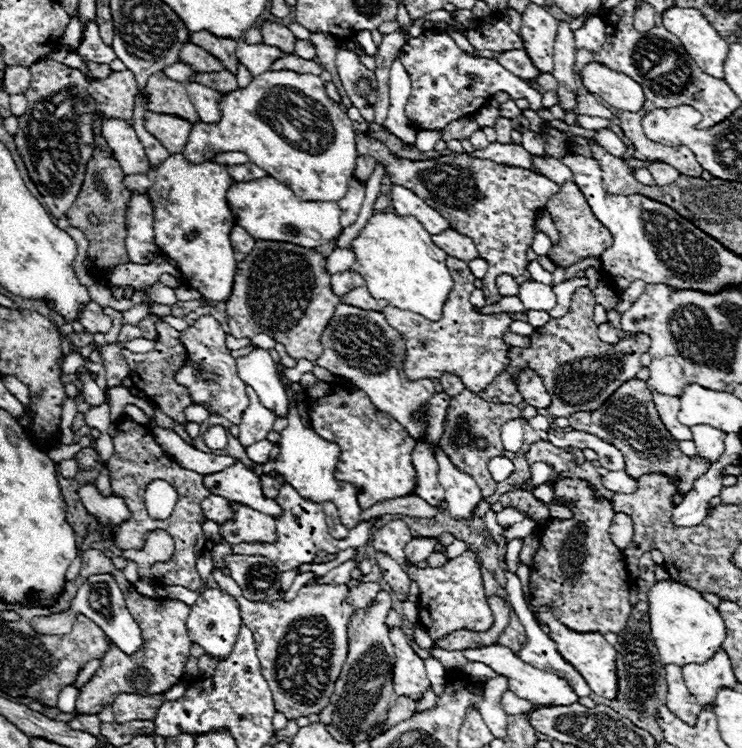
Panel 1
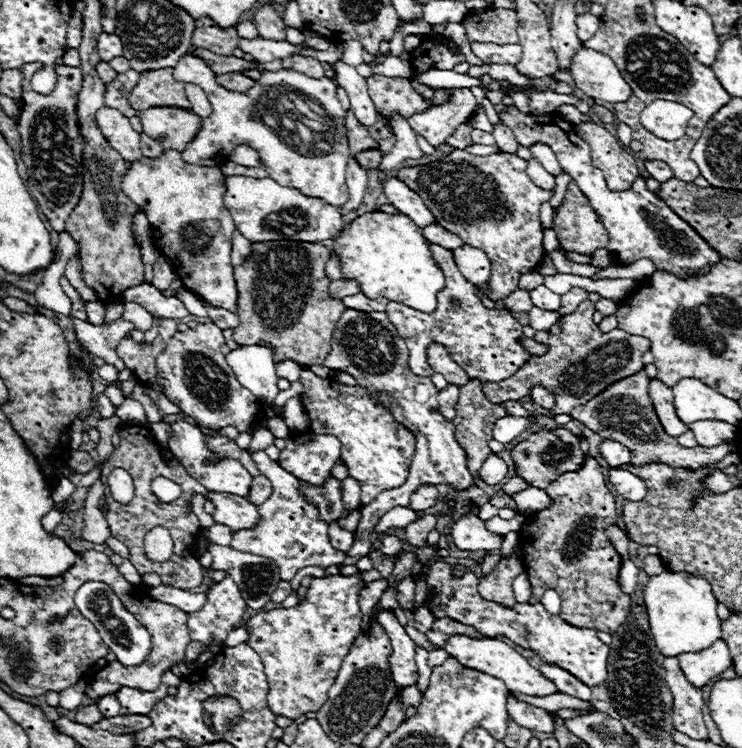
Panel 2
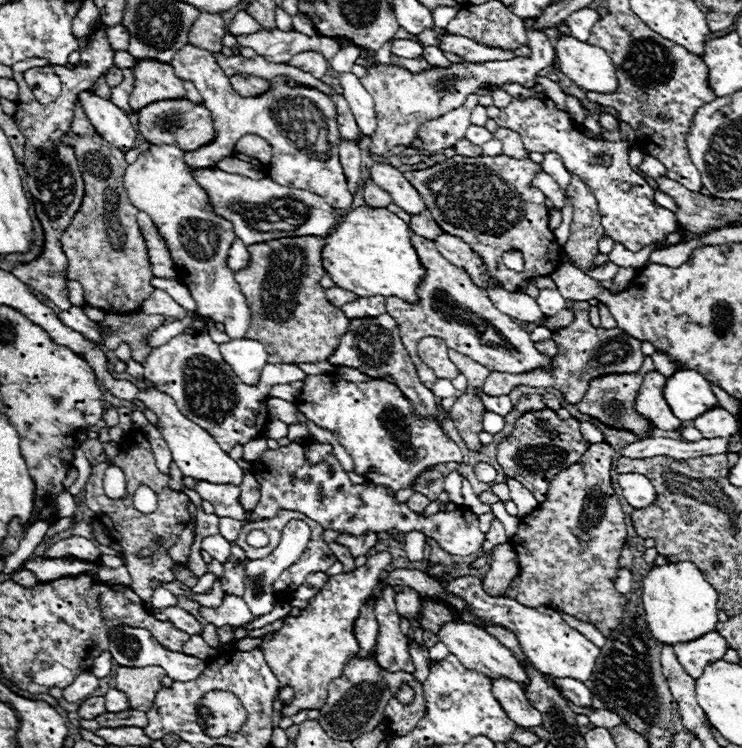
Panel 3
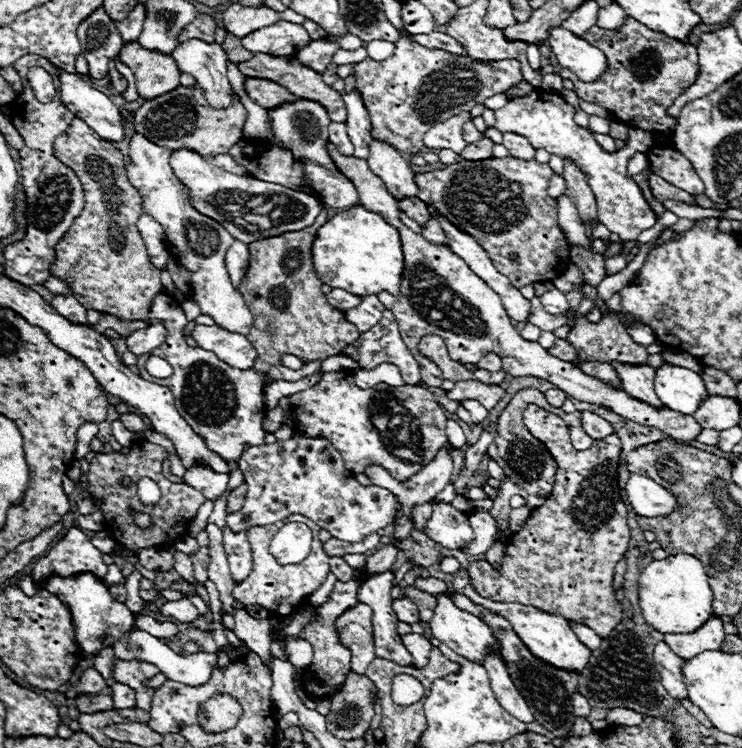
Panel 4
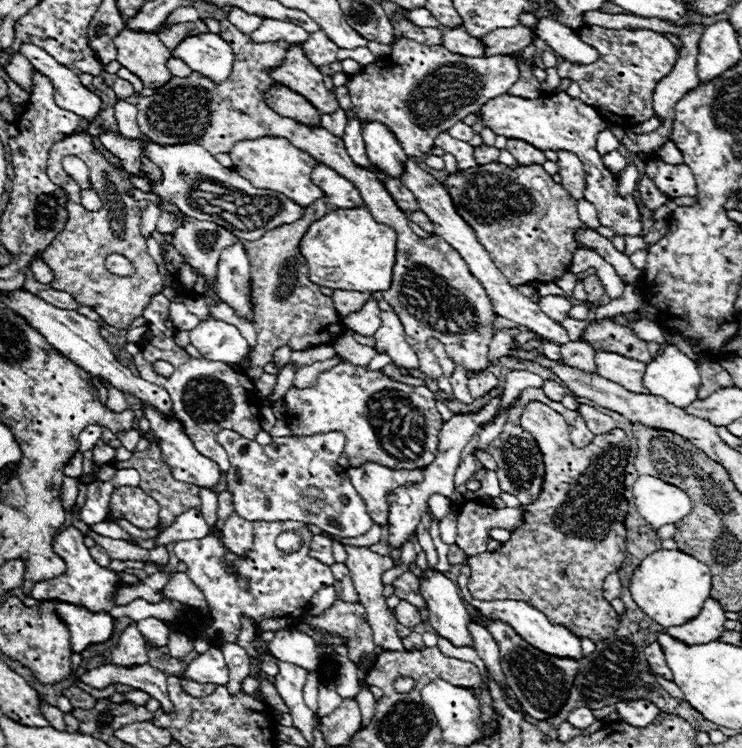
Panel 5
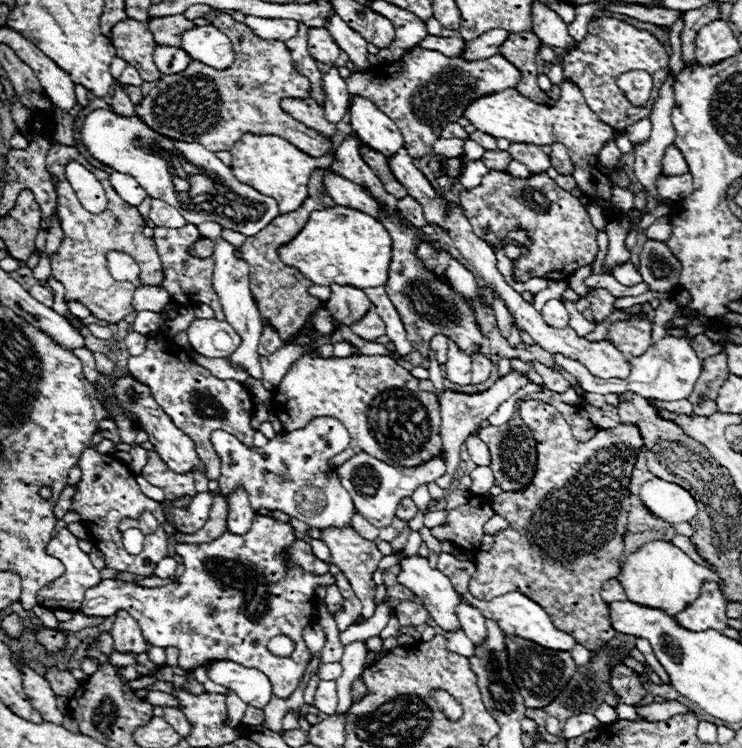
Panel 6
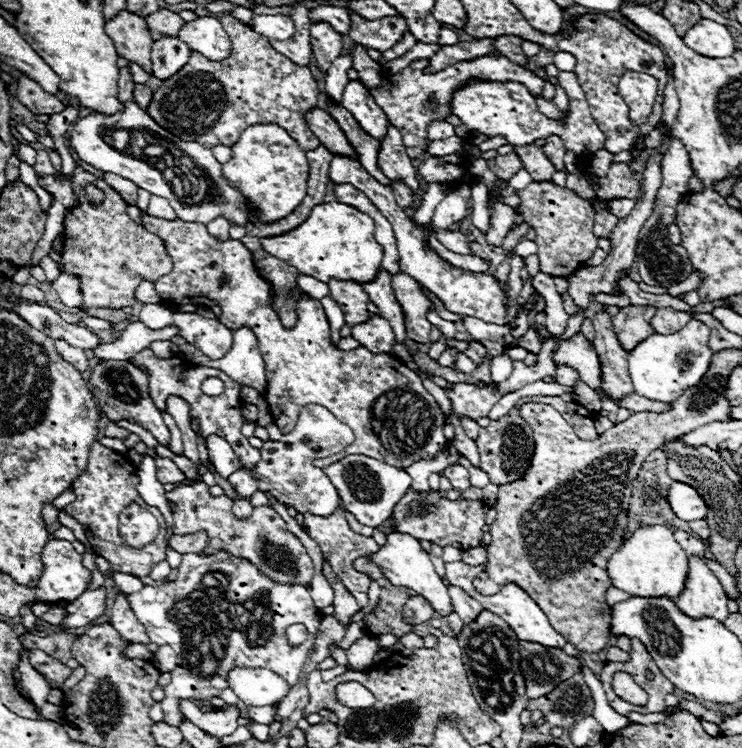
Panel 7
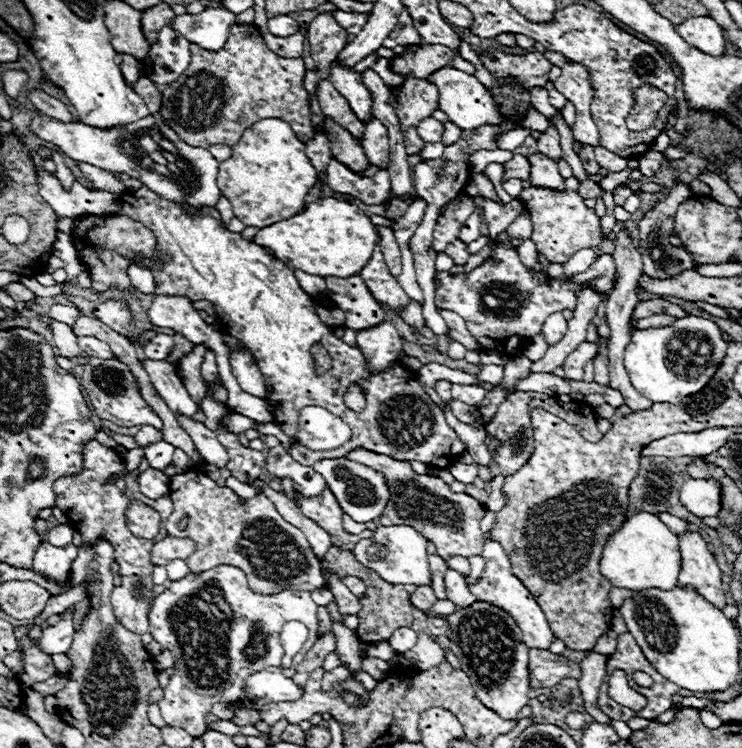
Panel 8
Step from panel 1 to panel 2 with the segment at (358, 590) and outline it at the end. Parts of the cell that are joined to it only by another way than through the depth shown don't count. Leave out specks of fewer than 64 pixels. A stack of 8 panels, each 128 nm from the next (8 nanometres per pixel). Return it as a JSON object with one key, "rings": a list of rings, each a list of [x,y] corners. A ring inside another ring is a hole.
{"rings":[[[382,578],[382,580],[374,580],[374,582],[366,584],[364,592],[360,592],[358,604],[360,604],[360,610],[362,610],[362,620],[364,620],[362,630],[364,630],[364,632],[370,628],[374,608],[376,608],[376,604],[380,602],[380,598],[382,598],[382,594],[384,594],[386,588],[388,588],[388,580]]]}

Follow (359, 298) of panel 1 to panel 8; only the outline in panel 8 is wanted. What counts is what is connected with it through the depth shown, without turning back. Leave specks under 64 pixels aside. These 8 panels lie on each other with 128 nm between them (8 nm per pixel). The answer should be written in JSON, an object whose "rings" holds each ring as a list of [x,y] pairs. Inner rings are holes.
{"rings":[[[384,322],[376,328],[356,332],[356,340],[372,374],[386,372],[394,362],[400,360],[404,340],[392,322]]]}

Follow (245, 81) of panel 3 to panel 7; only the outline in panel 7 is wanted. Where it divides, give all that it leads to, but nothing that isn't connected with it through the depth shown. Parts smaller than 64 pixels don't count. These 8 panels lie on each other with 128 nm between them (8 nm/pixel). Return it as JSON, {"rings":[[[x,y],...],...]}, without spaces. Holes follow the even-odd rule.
{"rings":[[[312,108],[312,112],[308,112],[306,116],[308,120],[308,128],[322,140],[322,144],[338,156],[348,156],[348,158],[356,158],[356,150],[352,148],[352,144],[348,142],[348,138],[344,136],[344,132],[340,130],[340,126],[336,124],[336,120],[332,120],[332,116],[328,116],[326,110],[320,108]]]}

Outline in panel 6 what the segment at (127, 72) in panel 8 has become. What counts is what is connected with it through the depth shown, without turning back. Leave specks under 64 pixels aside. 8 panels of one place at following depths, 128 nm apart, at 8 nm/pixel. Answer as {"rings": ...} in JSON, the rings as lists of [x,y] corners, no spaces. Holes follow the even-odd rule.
{"rings":[[[116,84],[114,96],[112,96],[112,110],[120,116],[132,116],[134,114],[134,104],[130,102],[122,84]]]}

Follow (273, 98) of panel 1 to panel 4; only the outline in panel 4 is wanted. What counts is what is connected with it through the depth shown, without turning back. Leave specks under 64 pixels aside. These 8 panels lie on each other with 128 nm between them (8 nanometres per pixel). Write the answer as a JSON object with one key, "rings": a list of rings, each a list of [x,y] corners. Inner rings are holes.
{"rings":[[[192,38],[180,42],[172,56],[182,72],[188,72],[196,78],[212,106],[230,104],[230,82],[226,76],[228,56],[220,44]],[[298,100],[292,106],[280,106],[272,112],[268,112],[268,116],[274,124],[272,142],[282,142],[284,146],[288,146],[294,152],[294,156],[298,160],[304,162],[306,180],[314,186],[322,204],[332,206],[332,208],[340,208],[340,210],[360,204],[354,184],[344,174],[340,174],[340,170],[336,168],[336,164],[332,162],[332,158],[326,152],[330,118],[328,118],[328,112],[320,104],[316,104],[312,100]]]}

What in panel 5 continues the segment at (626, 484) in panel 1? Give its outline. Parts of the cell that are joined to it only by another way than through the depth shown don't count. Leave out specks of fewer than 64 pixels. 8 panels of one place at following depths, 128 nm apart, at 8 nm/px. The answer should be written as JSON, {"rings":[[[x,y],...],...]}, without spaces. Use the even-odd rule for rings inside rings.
{"rings":[[[638,476],[632,494],[640,516],[656,528],[676,524],[692,512],[692,502],[684,490],[654,476]]]}

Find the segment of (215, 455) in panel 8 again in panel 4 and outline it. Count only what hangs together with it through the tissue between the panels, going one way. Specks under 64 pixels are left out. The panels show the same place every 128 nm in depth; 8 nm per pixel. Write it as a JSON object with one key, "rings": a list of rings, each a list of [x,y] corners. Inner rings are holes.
{"rings":[[[292,436],[290,440],[278,440],[270,446],[244,444],[238,468],[248,492],[244,508],[226,516],[226,524],[236,532],[274,524],[286,520],[290,514],[302,514],[338,540],[360,542],[368,534],[394,522],[398,508],[396,496],[378,486],[360,486],[354,474],[344,466],[340,452],[326,438]]]}

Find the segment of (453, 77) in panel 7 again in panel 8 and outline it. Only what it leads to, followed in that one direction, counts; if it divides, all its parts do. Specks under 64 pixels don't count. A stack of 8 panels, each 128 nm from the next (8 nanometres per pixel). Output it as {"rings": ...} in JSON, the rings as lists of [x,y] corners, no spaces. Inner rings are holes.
{"rings":[[[406,78],[400,88],[392,88],[392,106],[396,108],[400,130],[404,132],[406,152],[418,154],[424,146],[416,124],[438,108],[438,90],[434,84],[418,78]],[[534,88],[530,92],[530,104],[532,104],[532,108],[536,108],[540,114],[544,114],[550,120],[558,114],[558,110],[554,106],[550,106],[550,102],[548,102],[548,90],[546,88]]]}

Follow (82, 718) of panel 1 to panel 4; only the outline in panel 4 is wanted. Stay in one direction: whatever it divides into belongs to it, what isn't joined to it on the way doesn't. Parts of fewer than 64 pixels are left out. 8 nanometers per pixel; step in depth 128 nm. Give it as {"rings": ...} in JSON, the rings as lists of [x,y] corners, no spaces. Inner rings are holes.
{"rings":[[[78,694],[76,696],[76,706],[80,712],[86,712],[86,714],[94,714],[94,712],[102,712],[102,710],[110,710],[114,708],[114,702],[112,702],[112,696],[88,696],[88,694]]]}

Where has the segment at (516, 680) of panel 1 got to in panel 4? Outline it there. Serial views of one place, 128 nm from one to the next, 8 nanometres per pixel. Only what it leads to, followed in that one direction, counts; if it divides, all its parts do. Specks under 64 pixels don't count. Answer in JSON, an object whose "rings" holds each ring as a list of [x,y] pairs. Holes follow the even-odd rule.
{"rings":[[[436,594],[436,608],[430,620],[432,636],[468,660],[484,662],[488,646],[498,650],[492,630],[476,616],[460,610],[448,594]]]}

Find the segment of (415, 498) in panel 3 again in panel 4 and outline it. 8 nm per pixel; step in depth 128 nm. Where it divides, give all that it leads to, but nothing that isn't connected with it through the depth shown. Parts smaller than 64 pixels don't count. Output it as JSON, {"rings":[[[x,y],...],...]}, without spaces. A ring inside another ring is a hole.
{"rings":[[[422,504],[422,506],[416,506],[416,510],[414,510],[414,518],[416,518],[416,528],[424,526],[430,514],[432,514],[432,504]]]}

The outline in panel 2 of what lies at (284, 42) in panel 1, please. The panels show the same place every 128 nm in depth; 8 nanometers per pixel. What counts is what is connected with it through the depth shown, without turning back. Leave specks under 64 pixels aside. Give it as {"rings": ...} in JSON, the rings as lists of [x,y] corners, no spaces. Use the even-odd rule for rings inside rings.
{"rings":[[[264,4],[258,8],[258,12],[254,14],[254,24],[262,38],[268,38],[268,40],[284,40],[286,38],[284,22],[272,4]]]}

